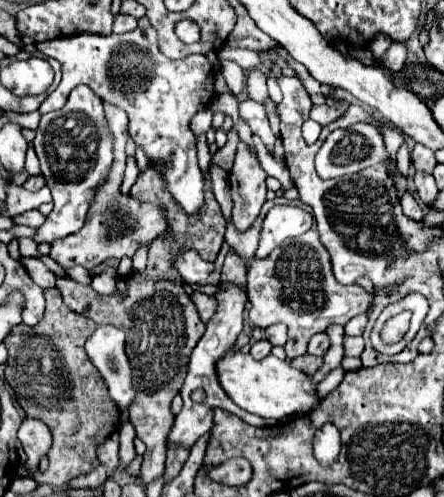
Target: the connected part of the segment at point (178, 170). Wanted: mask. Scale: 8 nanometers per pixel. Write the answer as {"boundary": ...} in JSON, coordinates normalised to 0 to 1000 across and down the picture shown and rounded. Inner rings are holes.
{"boundary":[[[336,52],[327,60],[304,56],[300,64],[277,64],[277,68],[250,64],[245,72],[169,68],[169,72],[146,72],[146,76],[128,76],[128,80],[101,80],[92,89],[79,89],[79,97],[92,109],[119,113],[124,121],[133,121],[137,141],[142,141],[142,165],[128,173],[124,193],[106,193],[106,217],[97,225],[137,217],[146,209],[155,185],[169,173],[196,169],[232,205],[245,205],[286,225],[291,262],[295,262],[291,270],[295,270],[300,286],[327,306],[340,334],[363,350],[363,358],[376,370],[376,382],[399,402],[399,410],[417,423],[417,431],[439,435],[462,414],[462,386],[457,386],[462,362],[457,362],[457,350],[444,330],[444,310],[439,310],[444,278],[439,278],[439,270],[430,270],[426,245],[448,221],[462,221],[471,213],[471,205],[484,197],[480,133],[466,121],[466,113],[435,109],[435,113],[421,113],[417,121],[385,121],[385,117],[367,113],[363,101],[354,97],[354,60],[345,52]]]}

